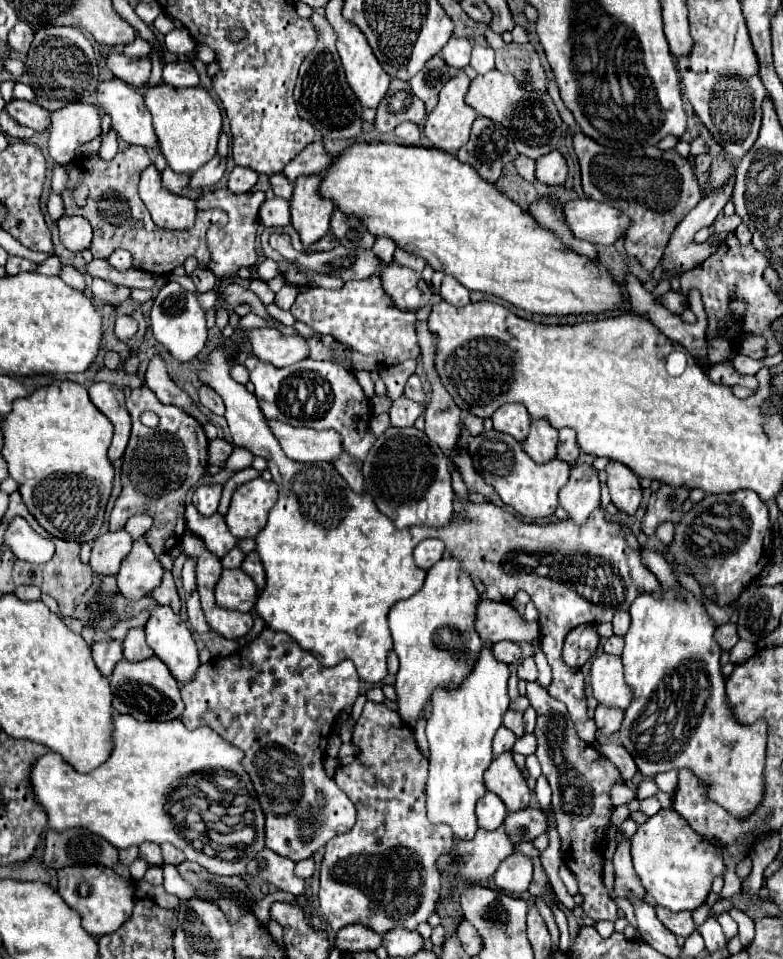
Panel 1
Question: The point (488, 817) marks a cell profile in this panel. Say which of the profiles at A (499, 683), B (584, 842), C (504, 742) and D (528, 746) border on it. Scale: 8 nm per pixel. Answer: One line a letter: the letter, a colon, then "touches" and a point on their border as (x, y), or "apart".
A: touches (475, 809)
B: apart
C: apart
D: apart

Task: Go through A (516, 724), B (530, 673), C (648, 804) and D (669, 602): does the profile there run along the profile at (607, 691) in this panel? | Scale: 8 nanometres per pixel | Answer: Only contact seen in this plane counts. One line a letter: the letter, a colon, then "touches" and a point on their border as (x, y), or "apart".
A: apart
B: apart
C: apart
D: touches (626, 682)

